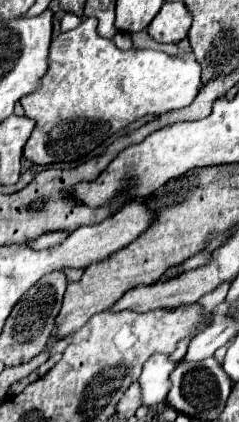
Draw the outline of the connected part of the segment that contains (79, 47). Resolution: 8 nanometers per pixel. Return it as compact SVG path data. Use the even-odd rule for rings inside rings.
M82 19L82 23L66 33L60 33L50 45L50 69L42 87L36 93L26 95L20 103L26 117L36 121L36 127L24 147L24 157L38 165L50 165L58 161L76 161L98 145L102 145L116 131L124 129L132 121L144 115L162 115L172 109L188 107L200 91L200 65L196 59L170 57L162 51L130 49L122 51L112 39L104 39L96 31L96 19Z

